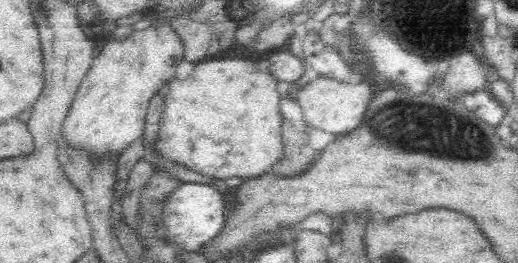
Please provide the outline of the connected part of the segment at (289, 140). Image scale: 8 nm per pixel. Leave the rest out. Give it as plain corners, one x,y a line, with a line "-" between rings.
283,119
283,142
286,148
286,158
283,162
279,162
279,166
273,166
269,172
277,174
279,178
291,178
291,176
299,176
305,170
309,170
309,166
315,162
316,150
309,144
309,135
304,132
297,131
289,119

